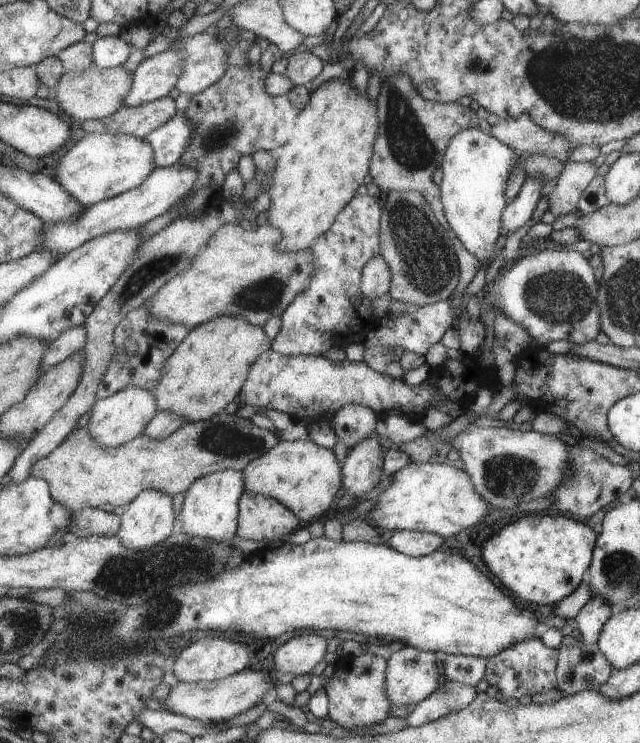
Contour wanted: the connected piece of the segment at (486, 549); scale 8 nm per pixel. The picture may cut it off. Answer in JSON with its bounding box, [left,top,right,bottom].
[480,516,595,604]

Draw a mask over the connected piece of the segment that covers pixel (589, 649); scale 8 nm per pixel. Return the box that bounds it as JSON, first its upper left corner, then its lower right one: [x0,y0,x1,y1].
[557,643,611,695]

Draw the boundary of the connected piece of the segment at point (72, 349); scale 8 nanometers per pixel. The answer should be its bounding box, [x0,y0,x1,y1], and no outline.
[43,324,88,371]

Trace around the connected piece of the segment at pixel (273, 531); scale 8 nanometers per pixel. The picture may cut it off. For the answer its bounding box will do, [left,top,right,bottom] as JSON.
[236,492,299,542]

